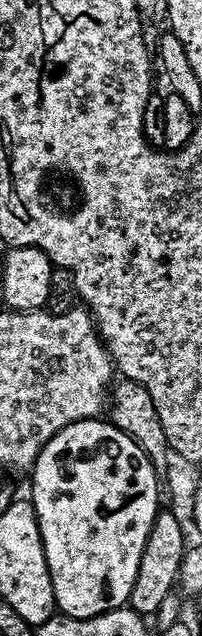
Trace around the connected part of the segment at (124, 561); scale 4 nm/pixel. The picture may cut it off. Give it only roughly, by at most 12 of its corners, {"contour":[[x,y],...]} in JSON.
{"contour":[[100,417],[32,466],[59,614],[123,608],[161,510],[150,457]]}

